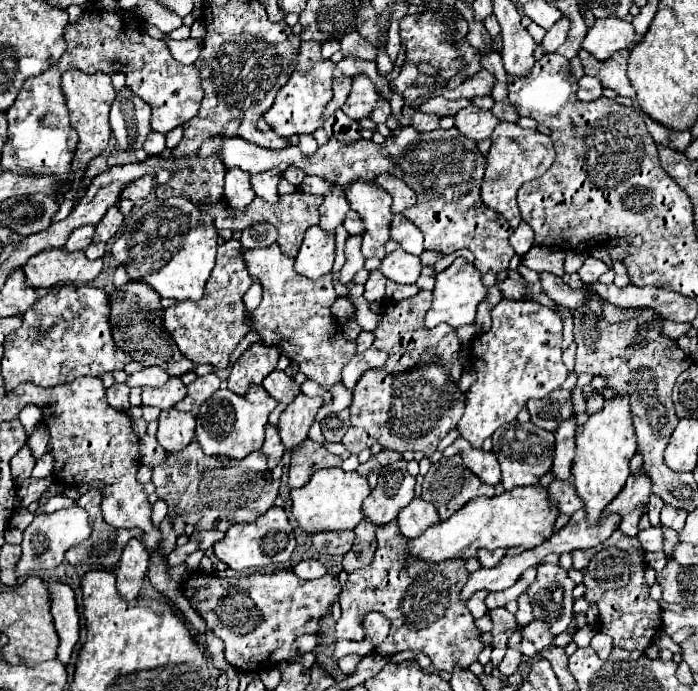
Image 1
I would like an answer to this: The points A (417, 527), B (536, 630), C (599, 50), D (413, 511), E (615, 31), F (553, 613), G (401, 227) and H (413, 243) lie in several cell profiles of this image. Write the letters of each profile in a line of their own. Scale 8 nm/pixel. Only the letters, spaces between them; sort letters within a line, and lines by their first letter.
A D
B
C E
F
G H

